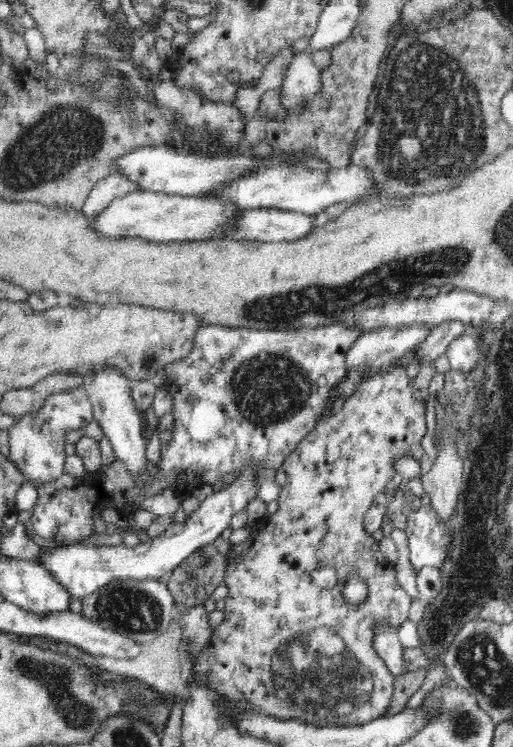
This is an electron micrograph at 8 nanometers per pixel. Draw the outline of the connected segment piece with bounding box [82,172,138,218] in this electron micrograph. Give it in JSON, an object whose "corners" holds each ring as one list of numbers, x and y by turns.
{"corners":[[116,172,94,184,94,188,87,196,83,213,87,217,99,215,115,198,138,191,138,187,128,181,128,177]]}

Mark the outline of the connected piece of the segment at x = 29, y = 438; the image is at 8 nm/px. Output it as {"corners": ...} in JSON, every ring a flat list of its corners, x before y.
{"corners":[[82,386,66,392,56,392,46,397,45,403,32,411,16,418,16,423,9,428,8,444,11,460,15,467,33,482,50,483,64,474,66,452,66,432,88,426,93,420,93,408]]}

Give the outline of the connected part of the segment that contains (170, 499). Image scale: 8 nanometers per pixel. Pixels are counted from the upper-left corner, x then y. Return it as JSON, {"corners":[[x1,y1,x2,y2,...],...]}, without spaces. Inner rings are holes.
{"corners":[[166,488,156,496,138,496,136,509,152,512,156,516,168,515,172,519,172,524,183,524,186,520,186,513,180,503,181,501,175,496,174,490]]}

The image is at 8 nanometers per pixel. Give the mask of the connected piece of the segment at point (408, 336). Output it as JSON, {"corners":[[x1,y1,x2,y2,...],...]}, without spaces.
{"corners":[[423,324,414,326,382,326,374,332,363,332,346,355,346,370,368,368,372,374,383,368,392,368,394,362,408,350,418,347,432,328]]}

